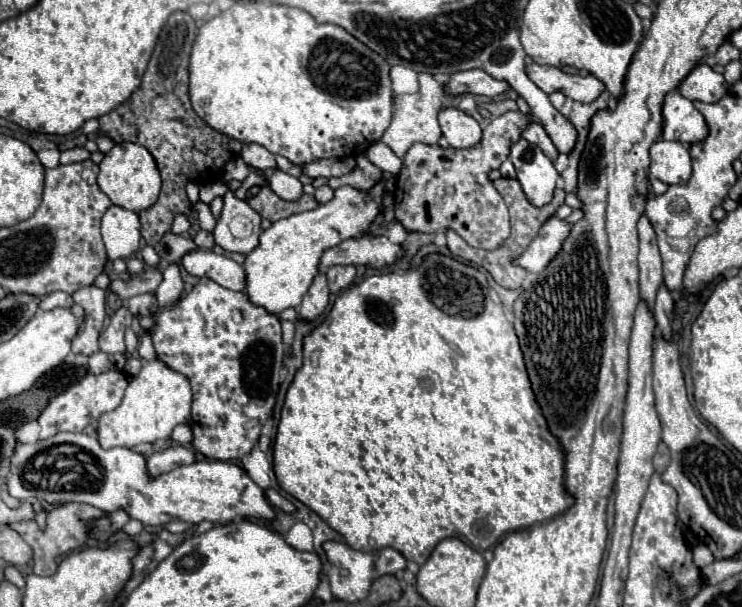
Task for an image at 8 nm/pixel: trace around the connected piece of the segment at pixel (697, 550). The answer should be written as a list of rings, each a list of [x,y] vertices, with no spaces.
[[[698,544],[698,546],[694,546],[694,562],[696,562],[696,566],[708,566],[714,562],[714,554],[708,550],[708,546]]]

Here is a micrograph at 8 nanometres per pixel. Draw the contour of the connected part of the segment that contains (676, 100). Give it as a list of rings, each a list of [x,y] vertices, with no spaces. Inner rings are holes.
[[[668,92],[662,104],[662,138],[676,140],[682,144],[694,144],[708,134],[704,116],[694,108],[694,104],[680,96],[678,92]]]

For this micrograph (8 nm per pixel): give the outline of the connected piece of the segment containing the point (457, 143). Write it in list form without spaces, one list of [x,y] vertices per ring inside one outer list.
[[[442,108],[438,114],[444,138],[452,148],[468,148],[480,140],[480,124],[458,108]]]

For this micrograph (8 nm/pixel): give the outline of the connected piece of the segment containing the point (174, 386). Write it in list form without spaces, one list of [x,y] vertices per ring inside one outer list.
[[[150,360],[142,366],[138,376],[130,378],[122,404],[112,412],[102,414],[98,422],[100,446],[132,448],[136,444],[170,438],[174,426],[190,422],[190,406],[192,406],[192,388],[188,378],[184,378],[184,374],[180,372],[174,372],[160,360]]]

